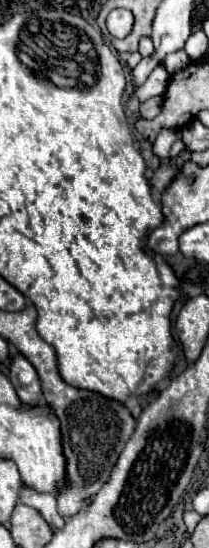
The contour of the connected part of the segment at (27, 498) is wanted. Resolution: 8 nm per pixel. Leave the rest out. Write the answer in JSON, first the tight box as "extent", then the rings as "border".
{"extent":[20,488,66,530],"border":[[[22,488],[20,492],[20,500],[32,508],[36,508],[44,520],[52,526],[52,530],[60,530],[66,524],[66,518],[58,514],[58,506],[56,506],[56,496],[52,494],[38,494],[30,488]]]}

